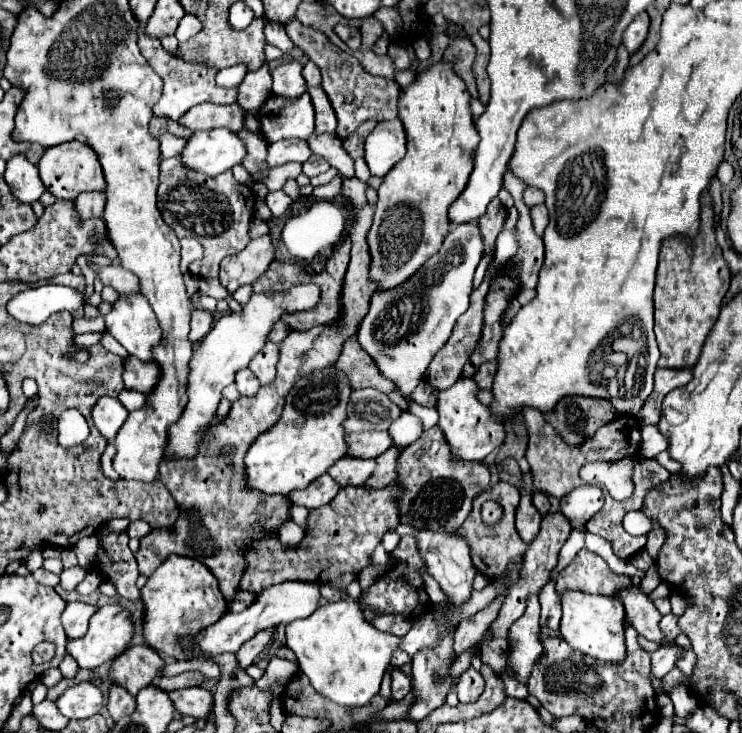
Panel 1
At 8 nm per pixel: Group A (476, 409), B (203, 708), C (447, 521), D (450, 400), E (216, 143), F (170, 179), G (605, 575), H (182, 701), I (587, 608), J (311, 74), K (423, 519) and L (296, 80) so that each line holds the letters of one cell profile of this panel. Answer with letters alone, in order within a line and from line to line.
A D
B H
C K
E
F
G
I
J
L

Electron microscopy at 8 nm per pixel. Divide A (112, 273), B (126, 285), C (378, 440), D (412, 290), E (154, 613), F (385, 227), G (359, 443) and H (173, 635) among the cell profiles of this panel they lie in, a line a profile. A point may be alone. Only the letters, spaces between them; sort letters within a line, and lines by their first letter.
A B
C G
D
E H
F

